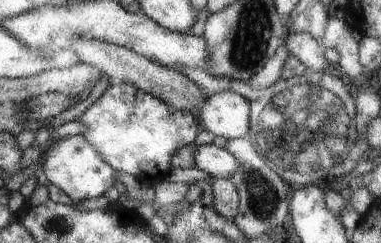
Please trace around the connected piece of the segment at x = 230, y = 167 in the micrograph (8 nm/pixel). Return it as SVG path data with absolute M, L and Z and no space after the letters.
M213 144L196 146L193 153L194 167L213 178L228 178L236 171L238 162L226 148Z

